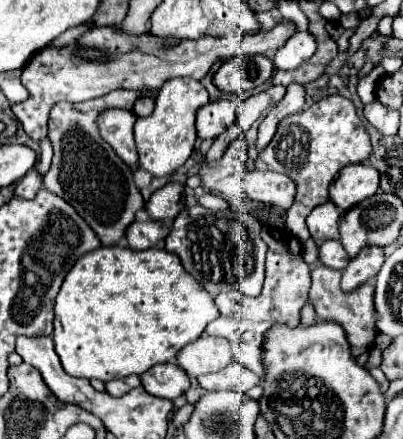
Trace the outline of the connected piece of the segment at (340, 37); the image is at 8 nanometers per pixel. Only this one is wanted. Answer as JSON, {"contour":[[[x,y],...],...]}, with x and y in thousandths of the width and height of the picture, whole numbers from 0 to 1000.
{"contour":[[[811,50],[806,64],[811,64],[816,82],[836,96],[841,118],[861,118],[866,114],[866,87],[876,82],[876,68],[861,68],[846,55],[836,55],[836,50]]]}

